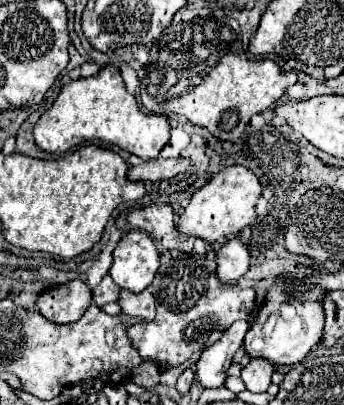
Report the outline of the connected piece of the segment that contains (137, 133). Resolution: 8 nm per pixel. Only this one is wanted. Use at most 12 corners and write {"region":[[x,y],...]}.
{"region":[[118,65],[70,81],[34,125],[64,153],[100,139],[156,159],[170,139]]}

